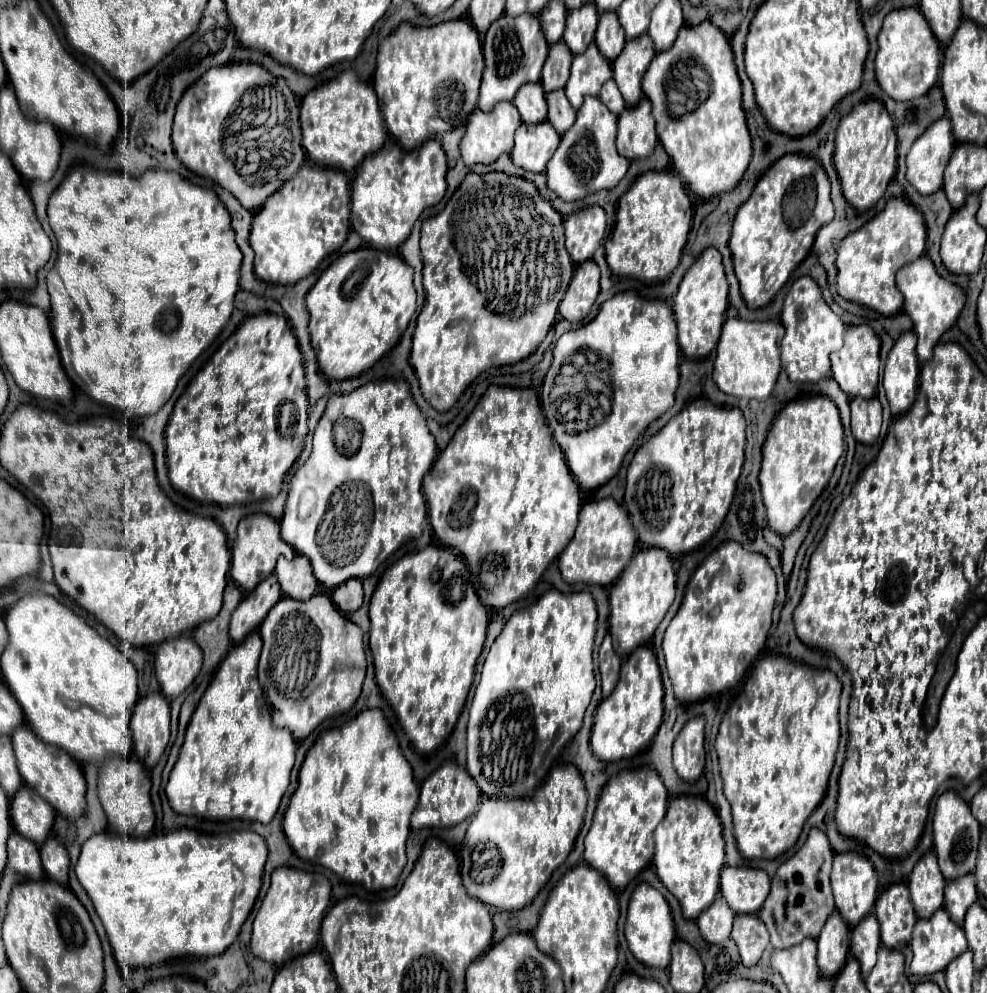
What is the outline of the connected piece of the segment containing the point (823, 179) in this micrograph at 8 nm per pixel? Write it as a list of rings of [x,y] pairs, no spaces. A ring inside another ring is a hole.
[[[785,154],[765,172],[751,198],[737,210],[729,248],[741,296],[751,310],[765,308],[811,252],[817,230],[833,218],[829,192],[829,178],[817,160]]]

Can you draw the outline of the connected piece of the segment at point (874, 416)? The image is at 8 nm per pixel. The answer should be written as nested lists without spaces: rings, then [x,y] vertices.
[[[853,398],[851,400],[851,428],[855,440],[863,444],[875,444],[881,430],[881,404],[877,398]]]

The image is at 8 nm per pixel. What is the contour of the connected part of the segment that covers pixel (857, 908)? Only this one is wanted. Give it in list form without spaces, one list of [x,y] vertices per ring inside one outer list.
[[[857,852],[835,854],[833,870],[831,870],[831,884],[833,884],[835,908],[849,926],[857,926],[865,916],[871,914],[875,898],[877,898],[877,874],[873,870],[873,864],[865,856]]]

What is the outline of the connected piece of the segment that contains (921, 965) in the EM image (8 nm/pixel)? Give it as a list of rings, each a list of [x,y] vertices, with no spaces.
[[[941,908],[929,920],[917,920],[909,946],[913,950],[911,972],[925,976],[945,970],[951,960],[967,950],[967,940],[963,928]]]

